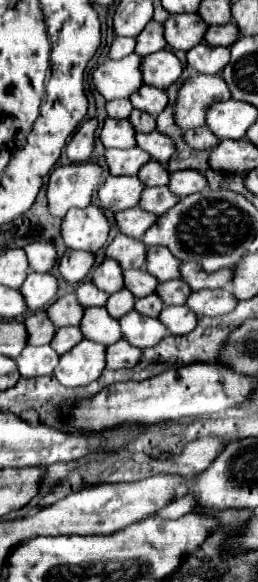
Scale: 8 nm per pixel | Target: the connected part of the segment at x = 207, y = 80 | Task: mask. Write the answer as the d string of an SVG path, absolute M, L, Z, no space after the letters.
M196 74L194 78L188 78L178 92L176 124L182 130L204 126L208 108L214 102L224 102L230 98L228 84L220 76Z

